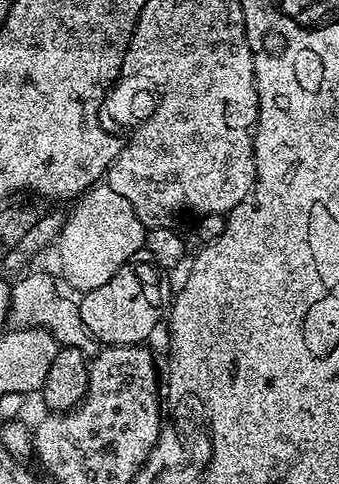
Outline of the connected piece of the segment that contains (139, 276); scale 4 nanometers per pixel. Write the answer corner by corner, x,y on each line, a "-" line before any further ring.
129,261
112,273
112,277
104,282
100,288
85,292
77,300
80,317
84,317
84,325
93,333
99,344
115,347
116,345
139,345
147,342
146,338
158,327
158,322
164,319
164,303
162,307
162,279
159,268
153,262
138,263

